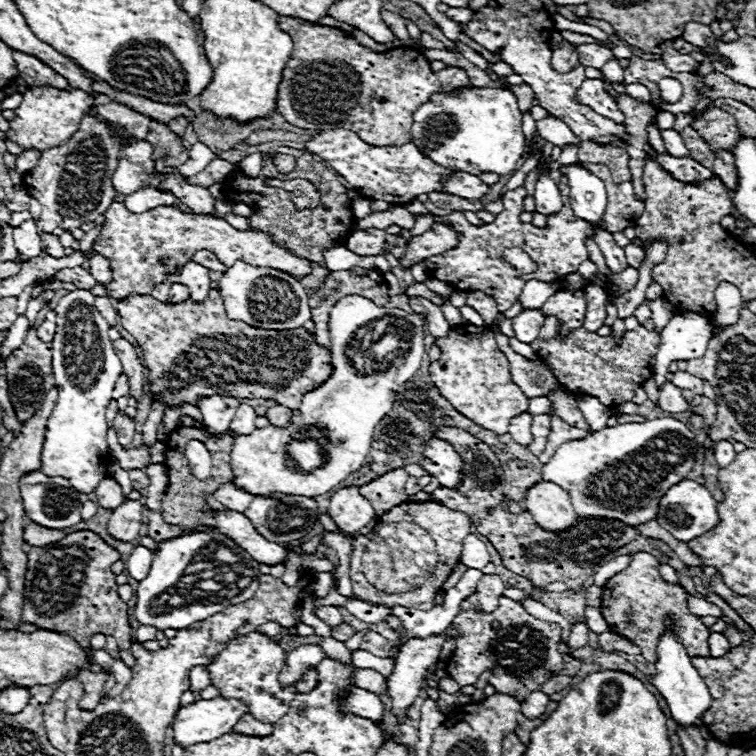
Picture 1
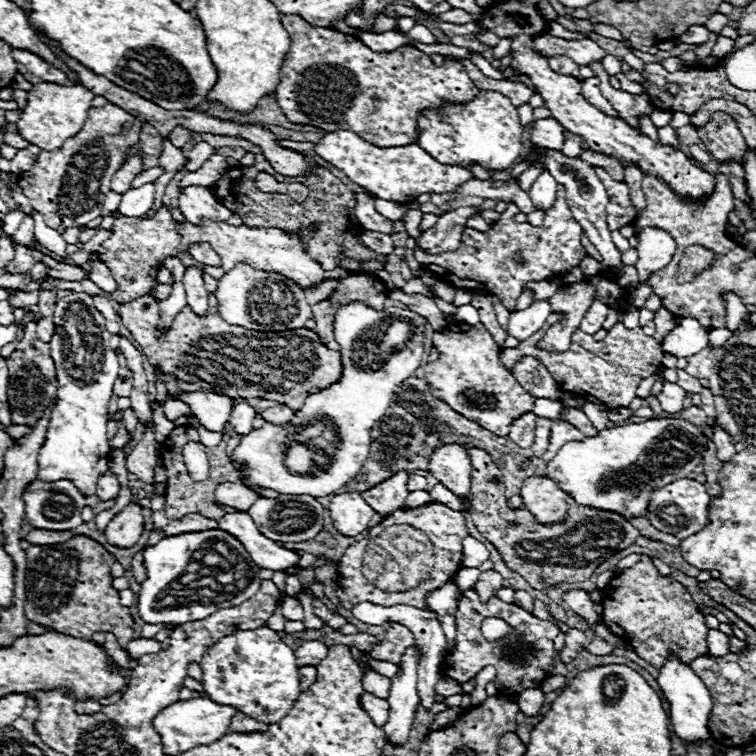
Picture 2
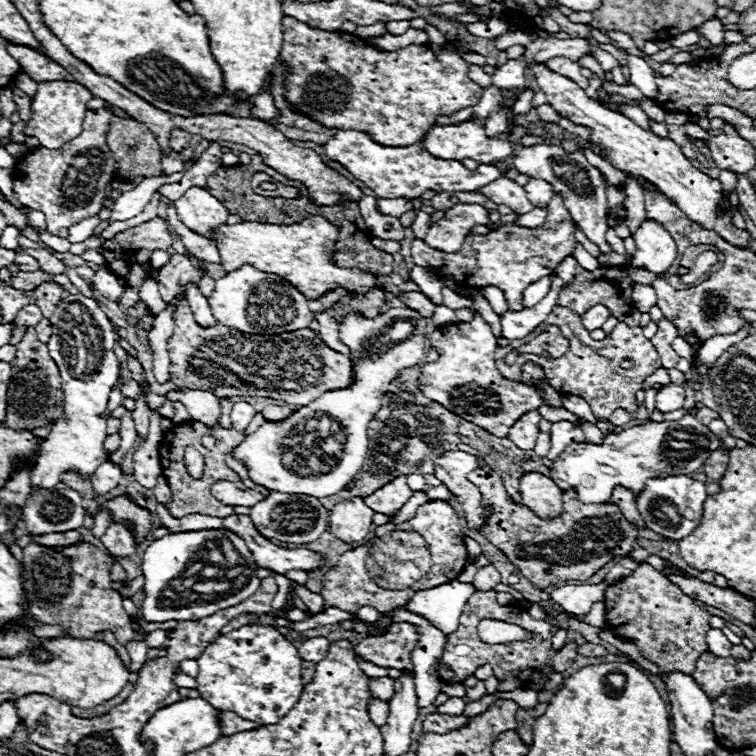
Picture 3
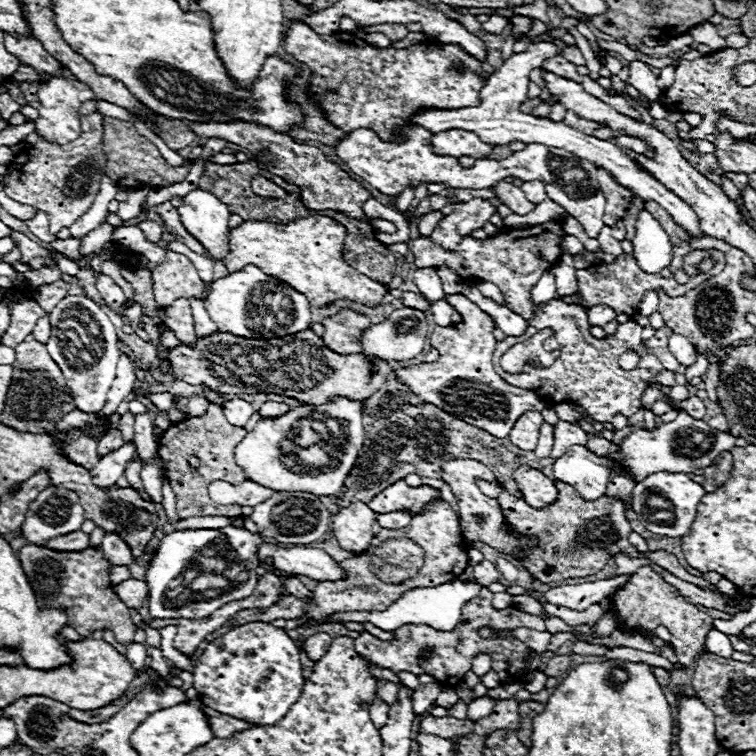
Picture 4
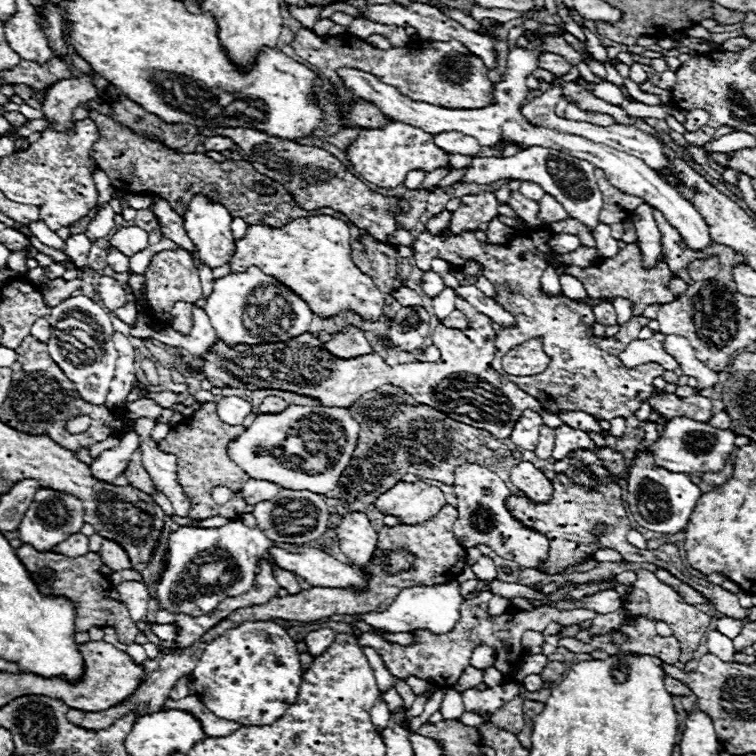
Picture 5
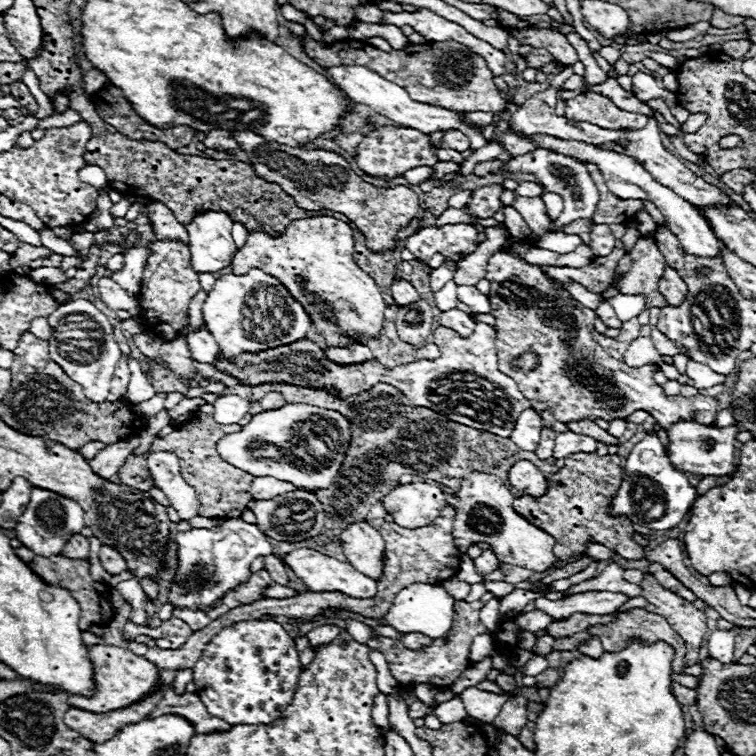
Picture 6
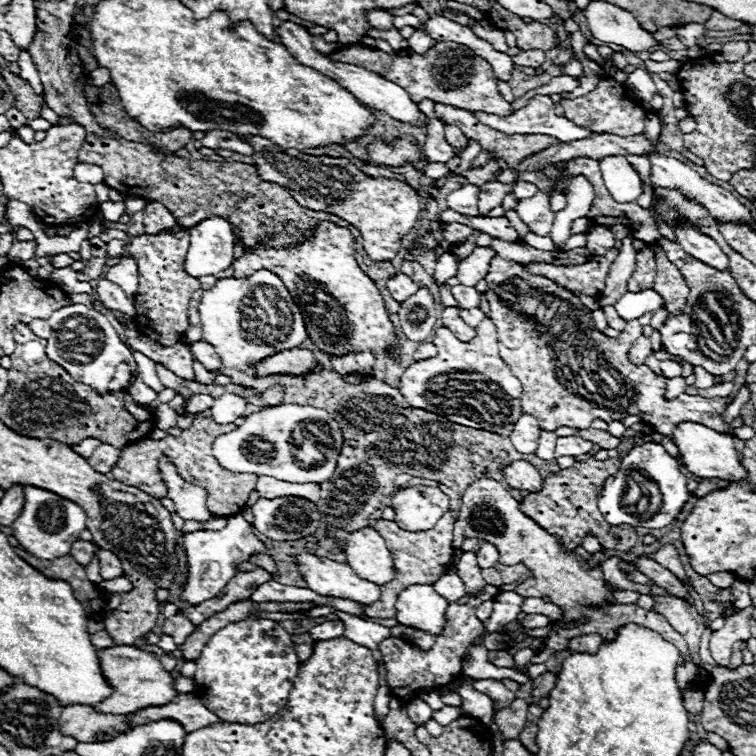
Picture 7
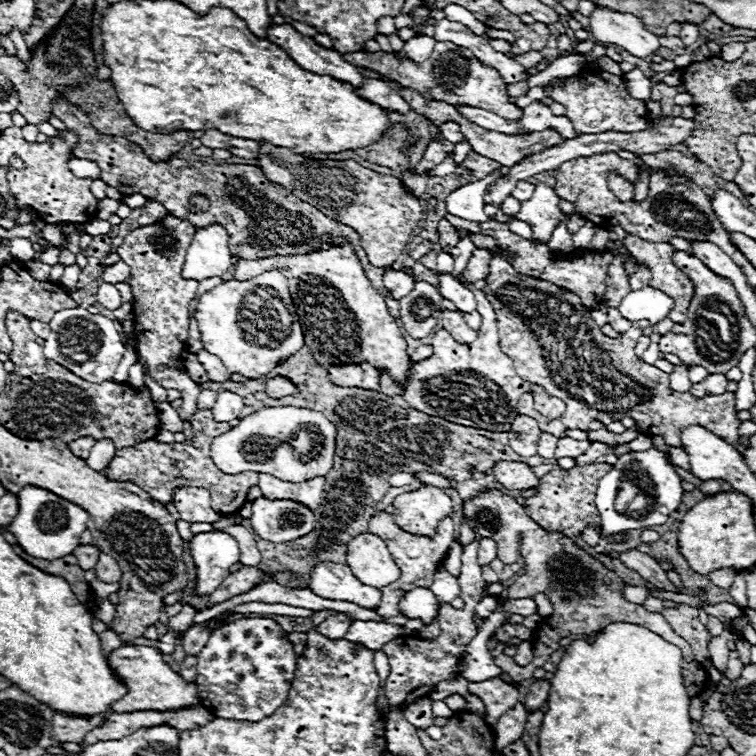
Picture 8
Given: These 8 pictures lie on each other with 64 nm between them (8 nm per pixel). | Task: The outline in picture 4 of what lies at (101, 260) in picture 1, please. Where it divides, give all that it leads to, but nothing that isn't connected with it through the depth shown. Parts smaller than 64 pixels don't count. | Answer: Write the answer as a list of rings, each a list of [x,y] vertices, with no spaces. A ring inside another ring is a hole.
[[[98,274],[96,276],[96,288],[102,296],[102,300],[110,306],[110,308],[118,308],[120,304],[126,302],[126,296],[122,292],[122,288],[118,284],[114,284],[114,280],[106,274]]]

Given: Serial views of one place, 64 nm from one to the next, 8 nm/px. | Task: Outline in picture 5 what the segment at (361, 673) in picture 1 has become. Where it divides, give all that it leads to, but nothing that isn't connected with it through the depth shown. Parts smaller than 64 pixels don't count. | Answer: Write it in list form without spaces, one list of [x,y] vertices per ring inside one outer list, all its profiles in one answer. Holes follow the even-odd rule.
[[[388,688],[386,692],[382,692],[382,700],[388,704],[390,710],[396,710],[396,708],[402,704],[402,698],[400,698],[400,694],[396,692],[396,688]]]

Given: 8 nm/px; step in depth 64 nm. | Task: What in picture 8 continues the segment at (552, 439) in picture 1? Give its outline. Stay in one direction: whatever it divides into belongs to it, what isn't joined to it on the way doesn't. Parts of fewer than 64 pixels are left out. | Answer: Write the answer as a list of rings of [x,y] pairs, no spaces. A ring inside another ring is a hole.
[[[558,438],[556,456],[554,458],[576,458],[588,450],[588,440],[574,440],[574,438]]]

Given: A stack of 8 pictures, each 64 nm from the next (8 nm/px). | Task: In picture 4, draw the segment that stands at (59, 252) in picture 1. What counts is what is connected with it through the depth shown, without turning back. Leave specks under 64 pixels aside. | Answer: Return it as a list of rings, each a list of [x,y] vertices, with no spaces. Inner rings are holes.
[[[66,238],[66,240],[54,240],[48,244],[52,250],[60,252],[60,254],[66,254],[66,256],[72,256],[72,258],[80,258],[78,254],[78,246],[80,246],[80,240],[74,240],[74,238]]]

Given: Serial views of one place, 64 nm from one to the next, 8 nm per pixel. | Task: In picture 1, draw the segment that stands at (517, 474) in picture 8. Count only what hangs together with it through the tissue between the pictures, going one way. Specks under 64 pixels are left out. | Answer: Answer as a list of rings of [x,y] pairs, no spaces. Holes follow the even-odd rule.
[[[542,480],[532,486],[522,506],[532,512],[536,524],[540,524],[540,528],[548,528],[548,532],[564,532],[576,526],[578,520],[568,492],[552,482]]]

